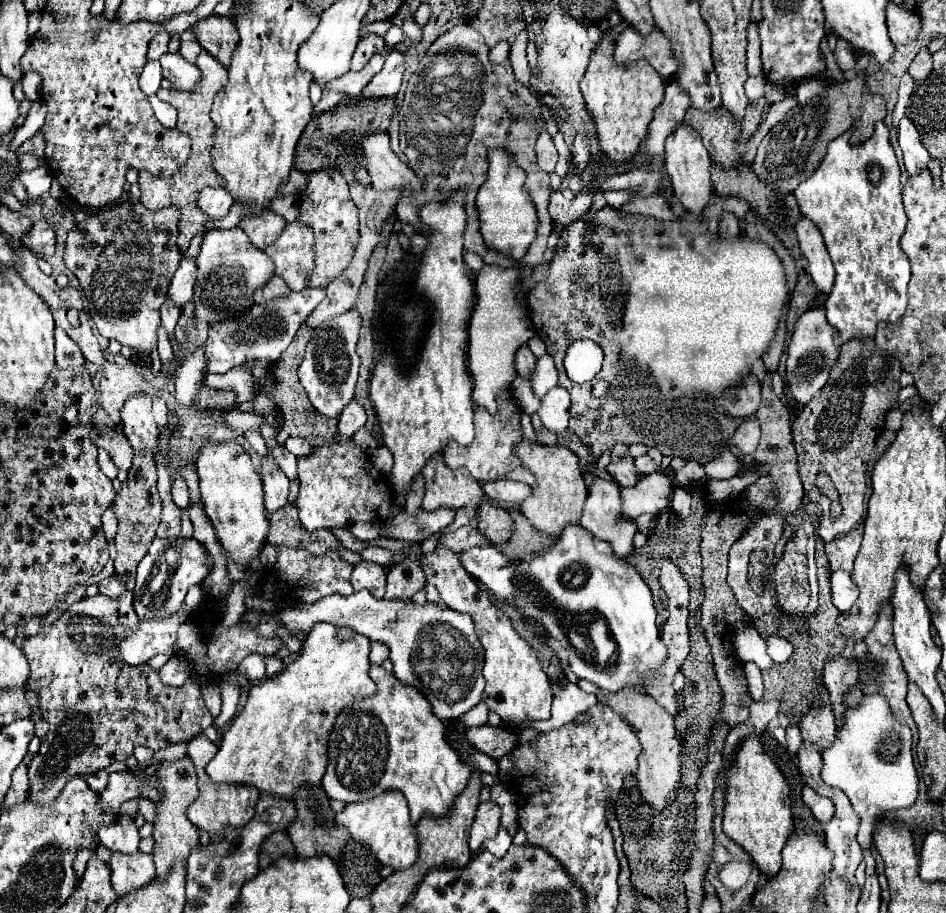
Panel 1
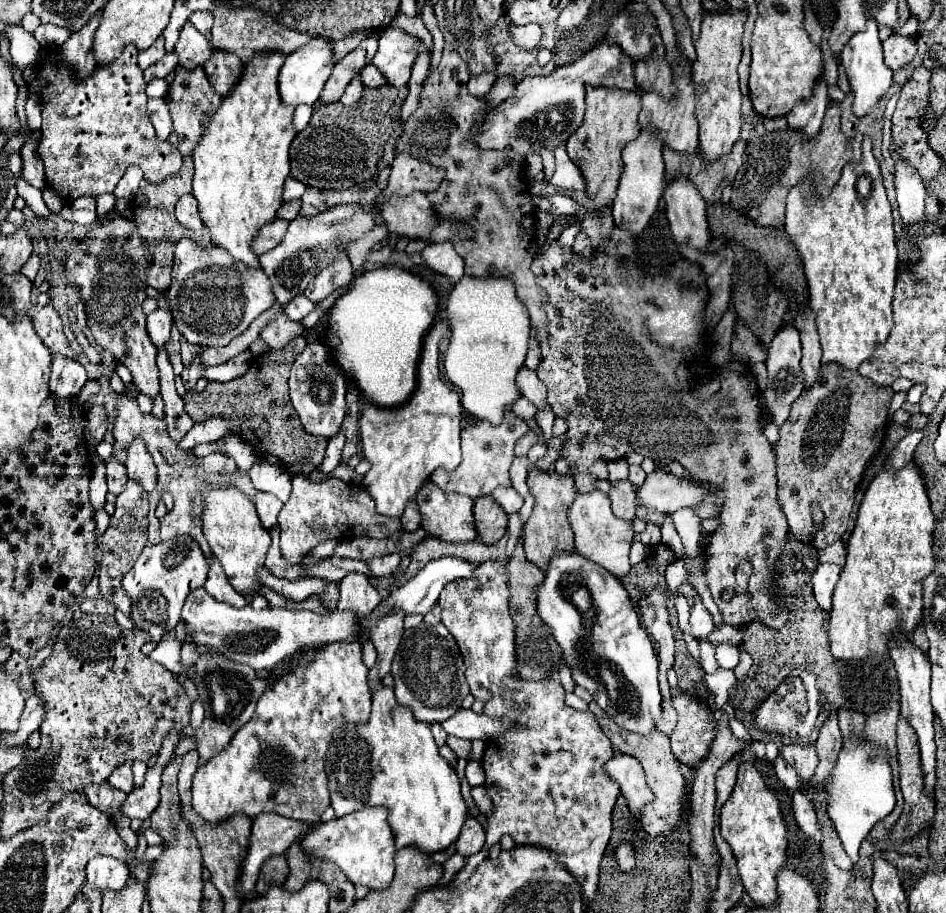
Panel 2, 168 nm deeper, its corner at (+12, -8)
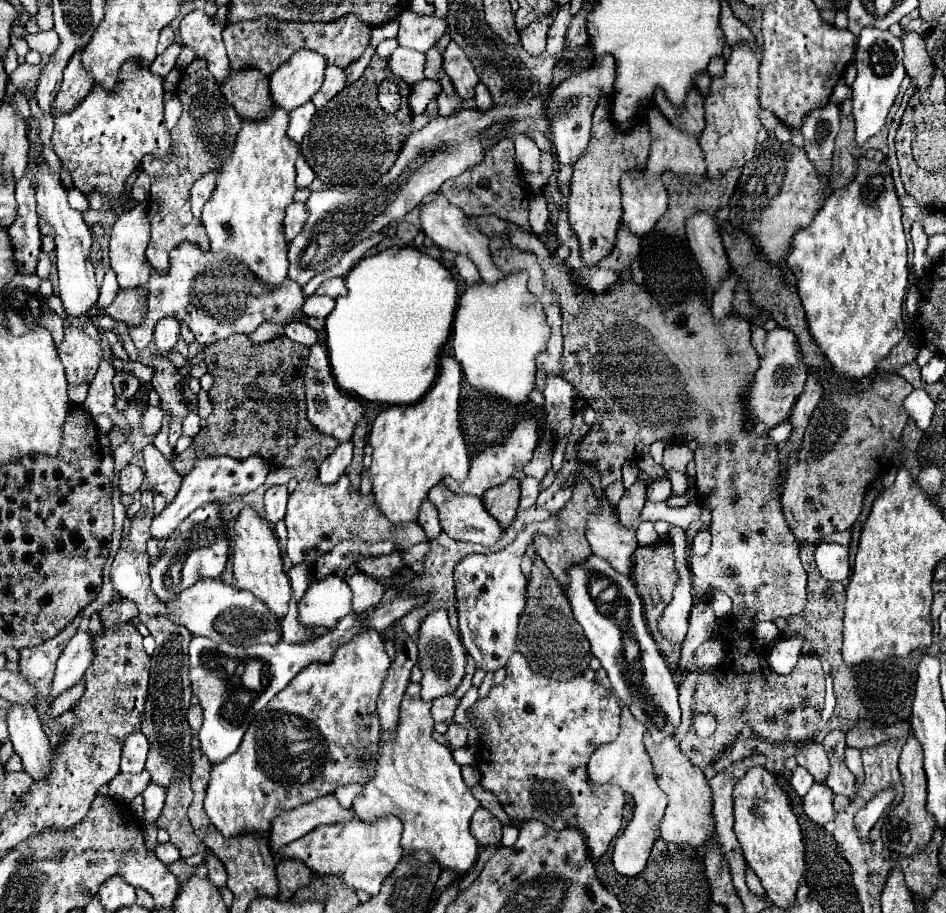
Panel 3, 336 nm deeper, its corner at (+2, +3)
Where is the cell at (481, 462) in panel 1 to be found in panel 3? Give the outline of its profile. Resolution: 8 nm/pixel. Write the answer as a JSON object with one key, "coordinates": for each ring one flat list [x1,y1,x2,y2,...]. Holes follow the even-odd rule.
{"coordinates":[[529,414,529,416,521,416,515,424,515,428,511,430,511,434,501,442,501,444,493,444,493,446,487,446,483,452,475,454,471,458,471,468,469,468,469,476,465,478,465,482,455,482,453,478,445,478,445,486,457,494,473,494,473,496,483,496,483,492,487,488,493,488,493,486,499,486,503,484,505,480,509,478,517,478,517,480,523,480,525,474,523,474,523,466,531,460,531,454,537,446,537,440,539,440,539,428,537,428,537,422,535,418]]}

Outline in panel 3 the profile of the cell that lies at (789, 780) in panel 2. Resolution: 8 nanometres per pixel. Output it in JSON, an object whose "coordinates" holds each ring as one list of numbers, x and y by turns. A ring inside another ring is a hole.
{"coordinates":[[797,766,797,768,793,770,793,774,791,774,791,786,795,788,795,792,797,792,799,796,805,796,813,782,815,782,813,776,809,776,809,772,807,772,805,768,801,768,801,766]]}

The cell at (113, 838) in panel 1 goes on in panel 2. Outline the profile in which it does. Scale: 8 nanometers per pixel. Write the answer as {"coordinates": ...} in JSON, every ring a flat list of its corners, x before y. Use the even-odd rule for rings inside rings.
{"coordinates":[[95,857,85,867,87,885,97,891,113,891,119,893,125,887,129,877,127,863,113,857]]}

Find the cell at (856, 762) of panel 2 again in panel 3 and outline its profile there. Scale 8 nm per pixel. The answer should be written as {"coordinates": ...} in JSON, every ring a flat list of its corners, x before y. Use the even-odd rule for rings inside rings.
{"coordinates":[[883,788,881,792,877,792,855,816,855,830,859,834,859,838,865,842,869,838,871,828,875,826,875,822,879,820,879,816,883,814,883,810,895,800,895,792,893,788]]}

